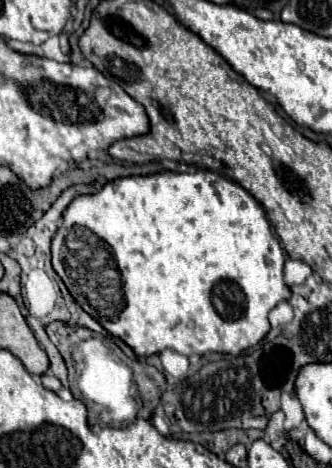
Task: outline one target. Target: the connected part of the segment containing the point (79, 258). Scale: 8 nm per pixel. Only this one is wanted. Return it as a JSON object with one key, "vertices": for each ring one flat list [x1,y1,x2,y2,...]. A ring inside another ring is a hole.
{"vertices":[[198,168,196,172,162,170,162,172,146,174,146,176,122,176,122,178,116,178,112,182,104,184,100,192,76,196,68,204,66,214,62,216,62,224,52,240,52,248,54,248,54,252,58,252,58,258,62,262,62,268,58,268,58,276,64,280,72,298,92,318,96,318,112,336,118,336,128,346,132,346,138,356,152,356,152,354,162,352,164,348,176,350,184,356,188,356,192,352,206,354,206,352,222,352,222,350,226,354,240,354,242,350,256,346,268,334,268,330,270,330,268,312,278,302,290,298,290,288,284,282,284,274,282,274,284,250,282,250,280,242,276,240,276,236,272,234,272,228,270,228,264,208,240,184,236,184,222,172,212,172,206,168],[86,228,90,232,94,232,96,236,86,236]]}

